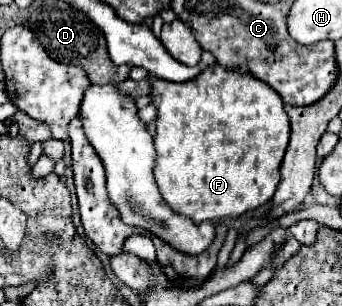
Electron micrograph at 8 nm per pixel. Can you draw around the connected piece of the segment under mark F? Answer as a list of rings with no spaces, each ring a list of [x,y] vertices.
[[[209,65],[193,81],[169,83],[151,77],[151,105],[157,107],[155,179],[165,203],[195,223],[237,217],[271,201],[279,165],[289,143],[283,101],[251,73]]]

